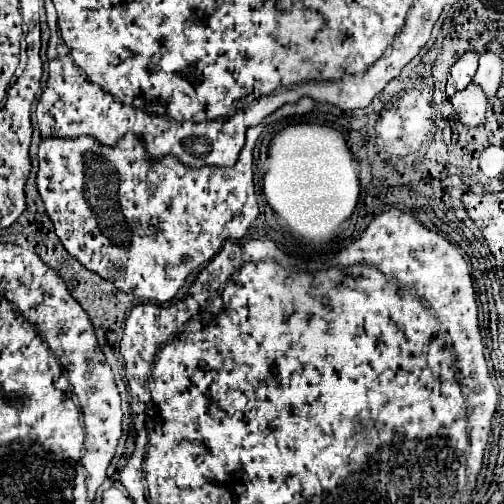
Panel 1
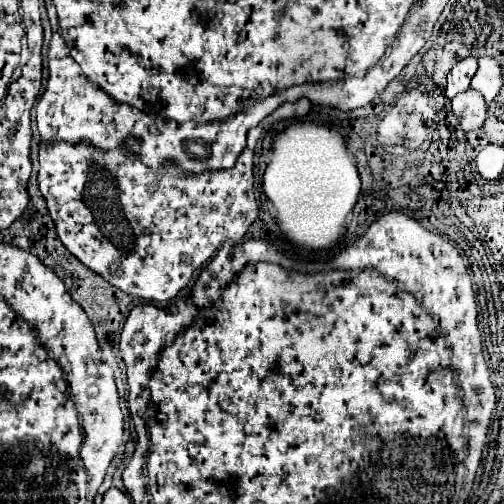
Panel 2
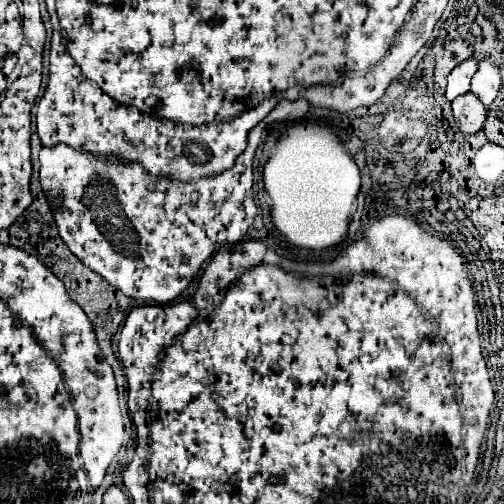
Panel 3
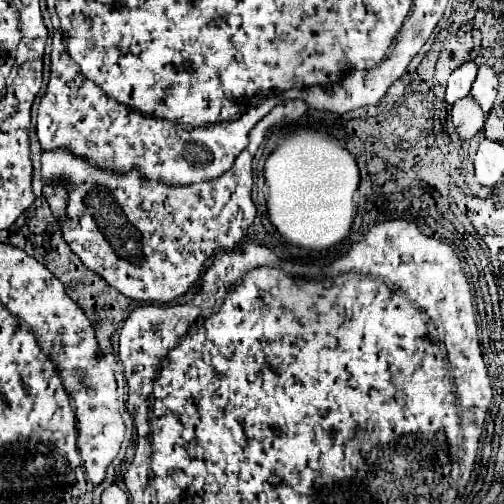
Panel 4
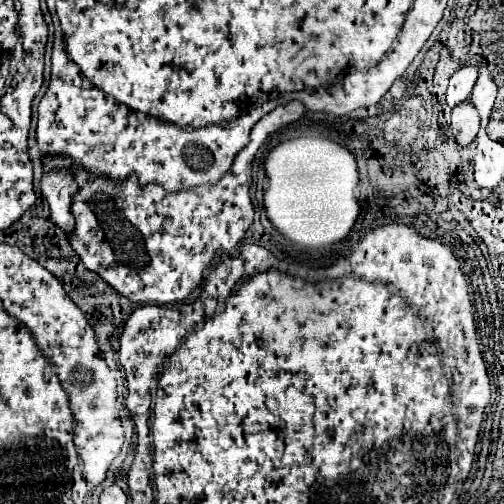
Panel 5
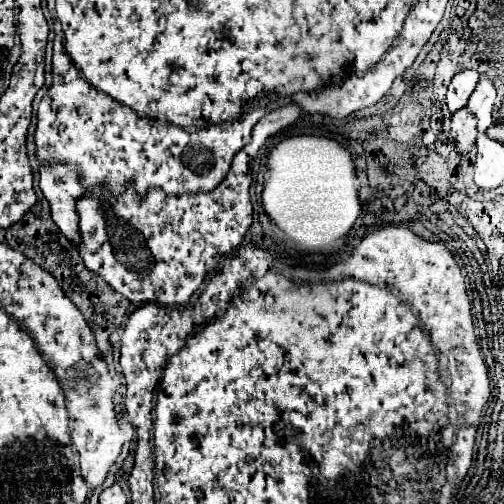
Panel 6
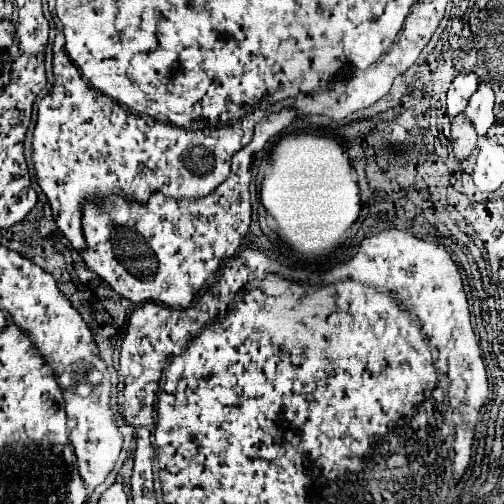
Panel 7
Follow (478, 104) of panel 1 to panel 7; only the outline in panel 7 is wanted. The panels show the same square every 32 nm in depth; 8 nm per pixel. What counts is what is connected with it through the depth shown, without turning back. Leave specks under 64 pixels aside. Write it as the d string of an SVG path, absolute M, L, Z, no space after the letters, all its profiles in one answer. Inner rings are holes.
M458 114L452 120L452 148L458 162L466 160L472 154L472 150L476 148L476 140L478 136L472 130L472 124L464 118L464 114Z

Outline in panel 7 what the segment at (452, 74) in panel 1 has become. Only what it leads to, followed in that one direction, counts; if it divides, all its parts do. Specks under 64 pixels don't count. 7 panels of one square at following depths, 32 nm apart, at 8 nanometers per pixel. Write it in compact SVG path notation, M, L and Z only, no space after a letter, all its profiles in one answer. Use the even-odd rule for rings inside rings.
M458 74L448 88L448 116L458 116L468 106L472 92L478 88L476 74Z

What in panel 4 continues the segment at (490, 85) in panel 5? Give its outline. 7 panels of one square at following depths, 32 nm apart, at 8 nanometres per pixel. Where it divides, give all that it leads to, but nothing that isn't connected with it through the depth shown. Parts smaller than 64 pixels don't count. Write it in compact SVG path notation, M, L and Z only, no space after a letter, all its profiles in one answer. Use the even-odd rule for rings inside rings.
M480 66L470 94L480 104L484 116L488 116L490 110L492 110L492 102L496 98L496 90L498 90L498 80L496 80L494 70L490 66Z

